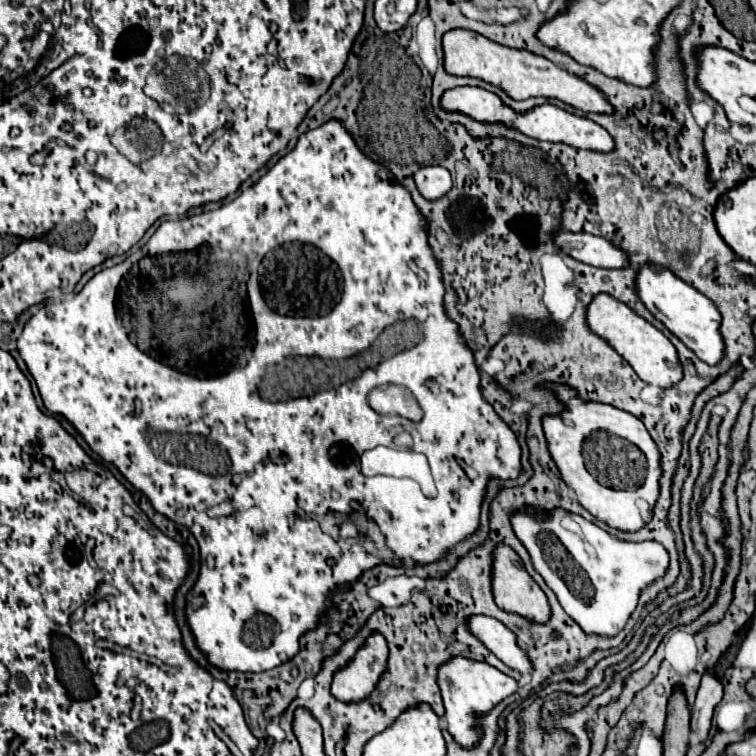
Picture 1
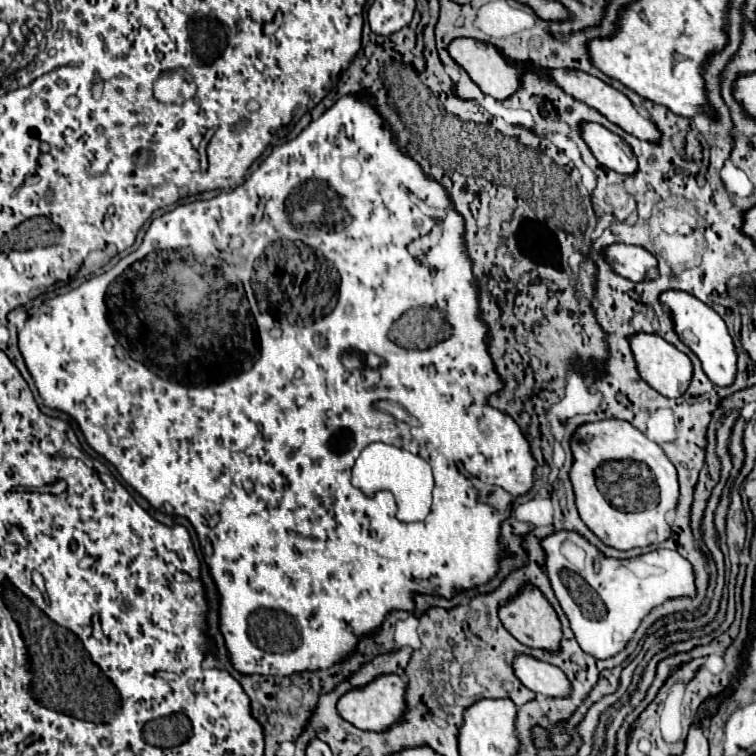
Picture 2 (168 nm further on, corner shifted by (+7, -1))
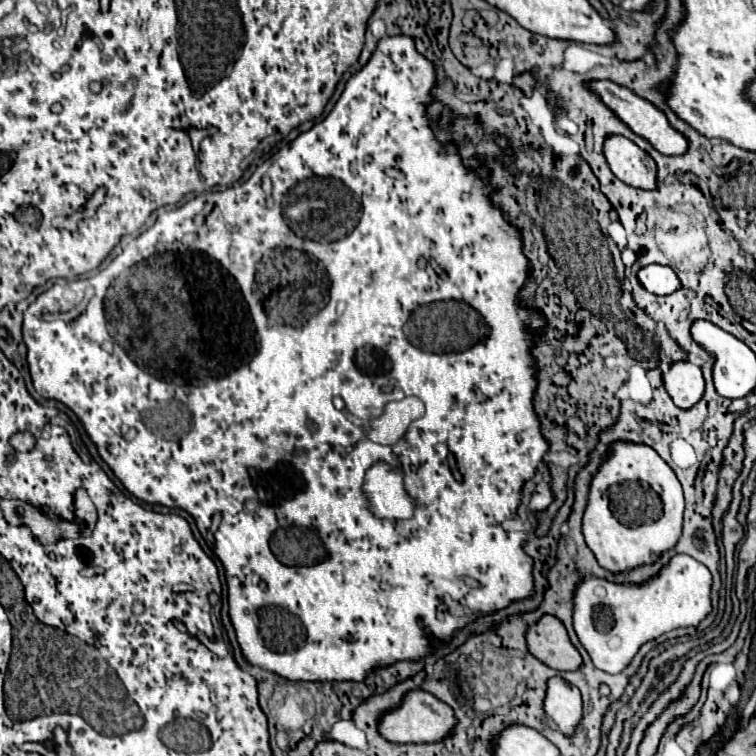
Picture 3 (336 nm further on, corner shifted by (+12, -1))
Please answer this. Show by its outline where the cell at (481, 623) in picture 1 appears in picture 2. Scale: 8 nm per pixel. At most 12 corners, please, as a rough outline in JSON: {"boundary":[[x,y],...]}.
{"boundary":[[529,655],[515,657],[519,681],[543,697],[569,697],[559,667]]}

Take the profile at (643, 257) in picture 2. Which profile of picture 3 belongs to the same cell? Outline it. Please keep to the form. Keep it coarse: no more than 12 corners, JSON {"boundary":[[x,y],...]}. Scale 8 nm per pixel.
{"boundary":[[646,265],[638,281],[654,295],[680,287],[676,273],[666,265]]}

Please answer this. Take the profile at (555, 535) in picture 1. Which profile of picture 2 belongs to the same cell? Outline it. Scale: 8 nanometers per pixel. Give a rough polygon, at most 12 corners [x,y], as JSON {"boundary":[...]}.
{"boundary":[[585,537],[541,541],[581,649],[621,653],[669,599],[695,597],[677,551],[603,557]]}

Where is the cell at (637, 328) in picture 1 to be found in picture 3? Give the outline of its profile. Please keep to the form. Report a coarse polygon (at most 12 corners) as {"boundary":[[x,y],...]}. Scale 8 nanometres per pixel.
{"boundary":[[688,359],[662,373],[672,401],[688,409],[704,393],[704,377]]}

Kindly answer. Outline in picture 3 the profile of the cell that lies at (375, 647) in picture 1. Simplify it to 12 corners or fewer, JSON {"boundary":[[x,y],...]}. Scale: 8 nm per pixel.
{"boundary":[[422,689],[382,713],[378,733],[392,743],[440,741],[456,719]]}

